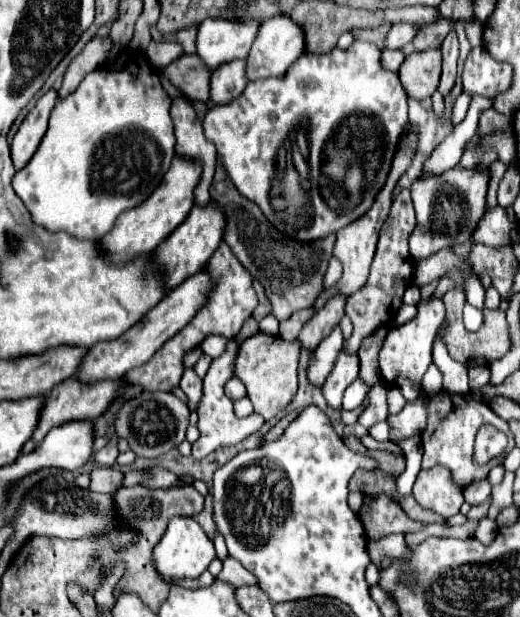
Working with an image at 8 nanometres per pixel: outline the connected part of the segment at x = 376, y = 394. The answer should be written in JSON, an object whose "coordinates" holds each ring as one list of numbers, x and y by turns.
{"coordinates":[[375,385,371,389,371,417,359,417,359,423,363,427,373,427,379,421,385,421,389,417,389,409,387,409,387,389,383,385]]}

